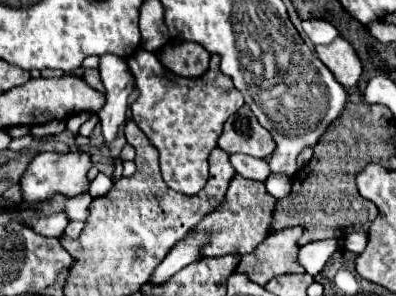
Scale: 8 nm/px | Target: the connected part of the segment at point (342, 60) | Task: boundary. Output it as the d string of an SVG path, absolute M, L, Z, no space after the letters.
M337 36L331 44L317 46L315 50L317 50L319 60L333 72L335 80L345 90L357 86L359 76L361 76L361 60L345 38Z

